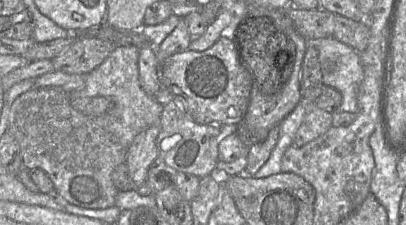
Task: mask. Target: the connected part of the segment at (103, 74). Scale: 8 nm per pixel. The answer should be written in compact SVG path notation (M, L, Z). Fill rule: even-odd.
M134 45L117 46L94 70L86 75L83 91L86 96L110 97L113 107L104 115L94 118L96 123L114 134L124 147L129 147L134 138L151 126L160 123L163 105L149 96L139 81L139 48Z

